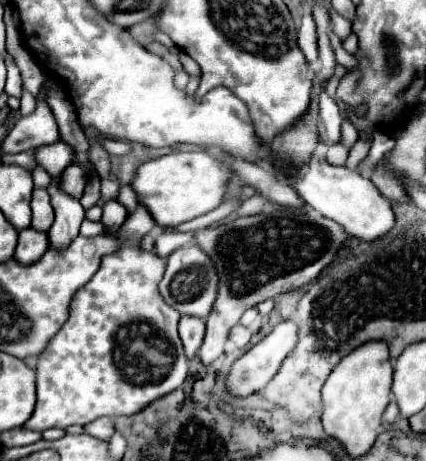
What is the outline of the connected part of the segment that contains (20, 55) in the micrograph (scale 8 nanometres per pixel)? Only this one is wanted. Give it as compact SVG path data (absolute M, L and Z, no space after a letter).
M5 4L5 26L7 26L7 54L13 58L15 66L21 70L21 78L23 78L23 88L27 92L31 92L33 96L37 96L37 92L41 90L43 82L45 82L45 74L39 68L39 64L35 62L35 58L31 56L31 52L27 52L27 48L21 42L21 32L19 32L19 12L11 6Z

